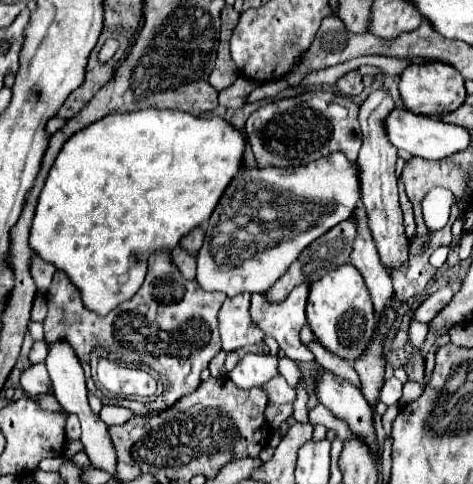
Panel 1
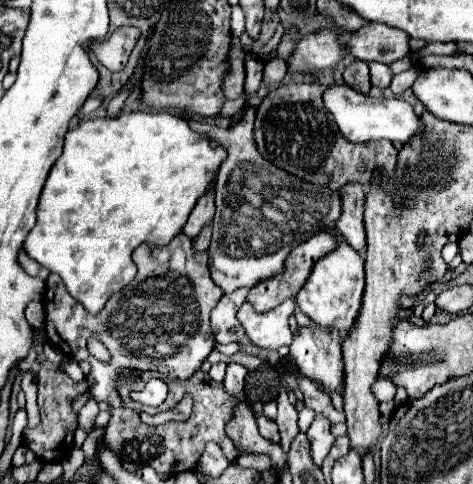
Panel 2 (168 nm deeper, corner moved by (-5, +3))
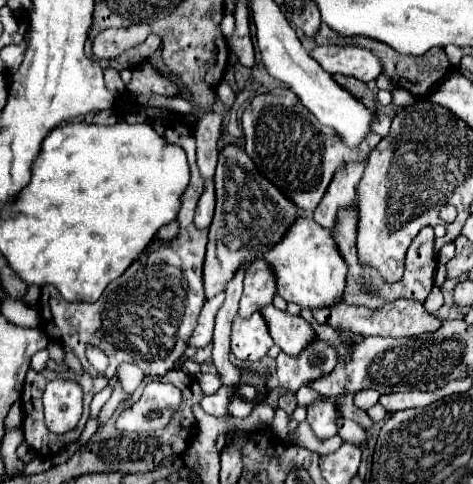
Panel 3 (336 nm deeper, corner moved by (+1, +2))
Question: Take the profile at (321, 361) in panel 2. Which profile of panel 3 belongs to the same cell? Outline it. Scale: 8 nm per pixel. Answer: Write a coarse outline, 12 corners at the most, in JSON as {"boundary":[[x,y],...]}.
{"boundary":[[261,307],[275,345],[297,357],[315,337],[303,317]]}

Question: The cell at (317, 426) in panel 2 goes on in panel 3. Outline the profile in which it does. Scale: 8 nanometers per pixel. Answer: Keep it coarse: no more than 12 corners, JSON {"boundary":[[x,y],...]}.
{"boundary":[[335,399],[307,405],[307,423],[319,439],[337,435]]}

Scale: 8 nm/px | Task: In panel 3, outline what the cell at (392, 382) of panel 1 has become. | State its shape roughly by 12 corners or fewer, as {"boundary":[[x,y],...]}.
{"boundary":[[359,391],[353,397],[359,409],[367,411],[379,401],[375,391]]}

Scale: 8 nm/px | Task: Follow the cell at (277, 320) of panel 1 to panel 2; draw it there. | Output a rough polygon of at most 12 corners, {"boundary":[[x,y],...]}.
{"boundary":[[289,298],[269,312],[255,312],[249,302],[239,308],[239,322],[259,348],[289,346],[293,334]]}

